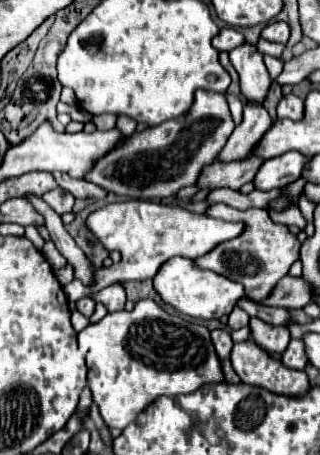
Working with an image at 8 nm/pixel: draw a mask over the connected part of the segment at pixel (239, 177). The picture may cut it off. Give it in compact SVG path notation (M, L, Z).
M252 155L244 161L236 161L236 163L220 163L214 161L210 167L204 167L200 179L198 179L198 187L200 189L216 189L216 187L228 187L228 189L240 189L244 183L252 181L256 171L260 169L260 165L264 163L262 157Z

